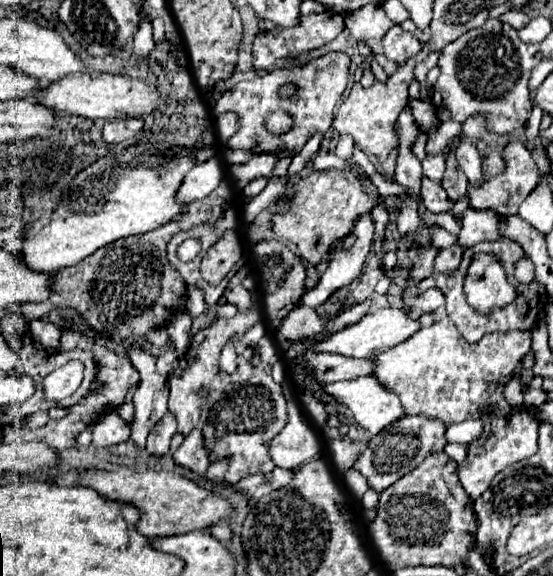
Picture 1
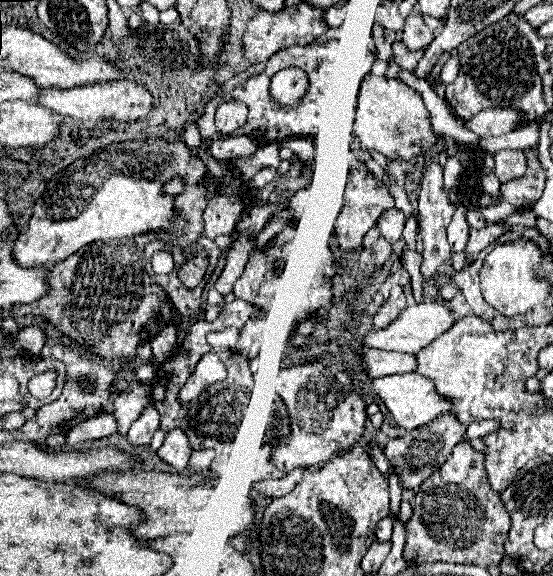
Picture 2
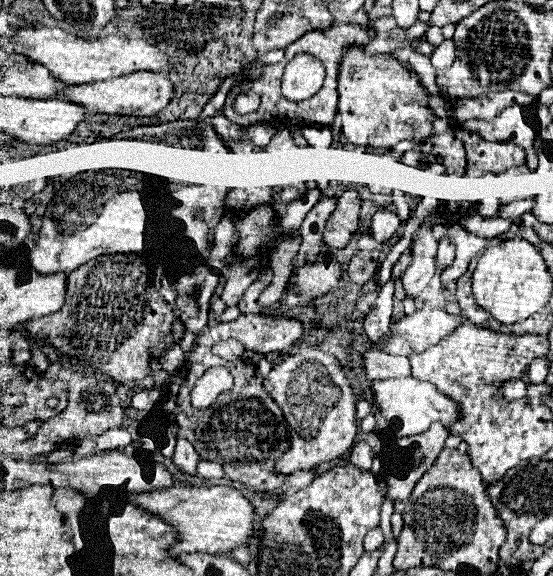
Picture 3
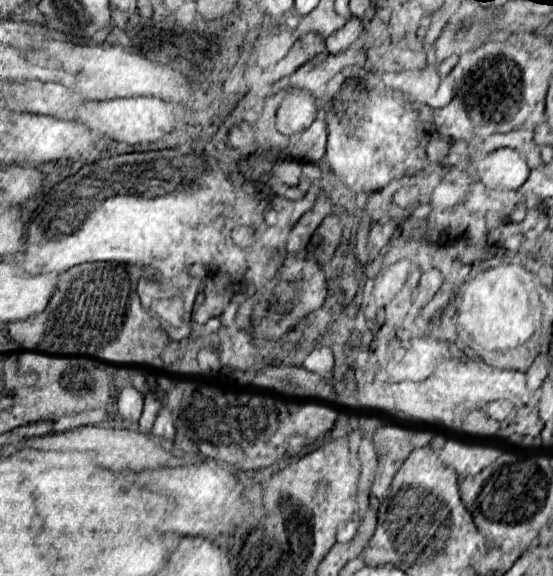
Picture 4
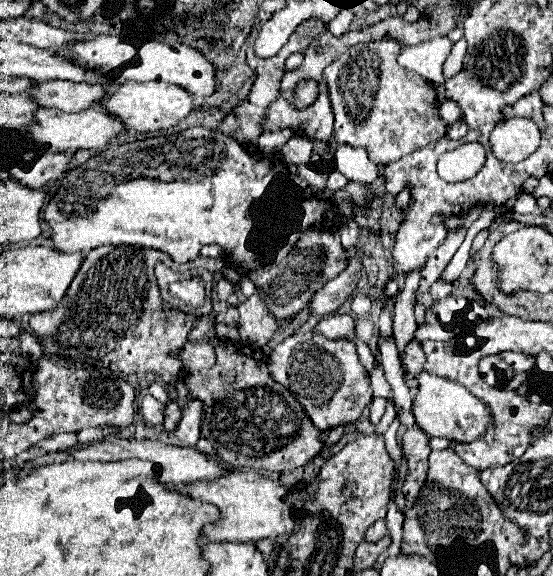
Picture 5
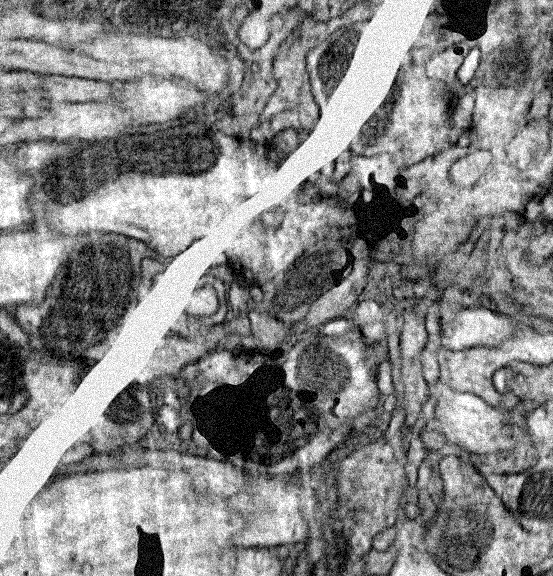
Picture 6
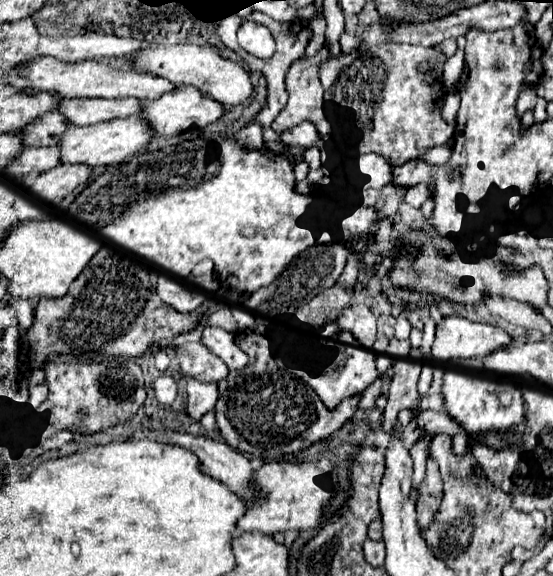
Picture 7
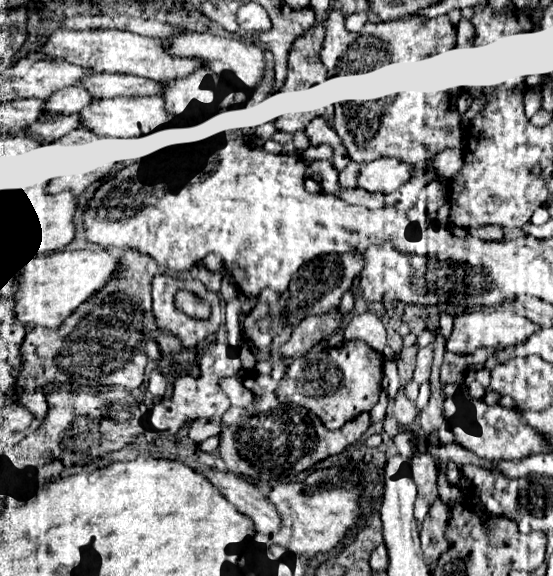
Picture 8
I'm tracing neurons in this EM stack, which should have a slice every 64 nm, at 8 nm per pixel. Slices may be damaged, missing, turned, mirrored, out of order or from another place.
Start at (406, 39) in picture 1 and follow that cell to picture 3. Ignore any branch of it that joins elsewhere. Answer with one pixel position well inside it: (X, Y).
(406, 5)

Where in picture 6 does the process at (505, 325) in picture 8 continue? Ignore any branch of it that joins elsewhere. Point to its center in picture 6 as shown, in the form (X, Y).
(473, 326)

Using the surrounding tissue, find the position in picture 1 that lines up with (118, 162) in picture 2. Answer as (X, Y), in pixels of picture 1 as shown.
(141, 158)

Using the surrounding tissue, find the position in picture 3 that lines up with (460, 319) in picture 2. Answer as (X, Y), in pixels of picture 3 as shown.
(450, 327)

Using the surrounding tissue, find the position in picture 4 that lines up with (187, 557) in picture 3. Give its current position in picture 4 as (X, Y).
(159, 537)

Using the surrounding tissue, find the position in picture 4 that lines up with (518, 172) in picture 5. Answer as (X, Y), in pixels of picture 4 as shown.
(506, 203)

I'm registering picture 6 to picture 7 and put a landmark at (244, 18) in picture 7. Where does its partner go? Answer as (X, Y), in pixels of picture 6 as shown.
(237, 6)

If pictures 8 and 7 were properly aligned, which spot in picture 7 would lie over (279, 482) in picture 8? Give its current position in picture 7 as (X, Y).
(279, 457)

